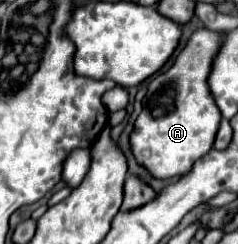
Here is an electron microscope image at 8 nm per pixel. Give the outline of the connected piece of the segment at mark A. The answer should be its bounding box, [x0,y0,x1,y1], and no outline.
[130,30,222,180]

